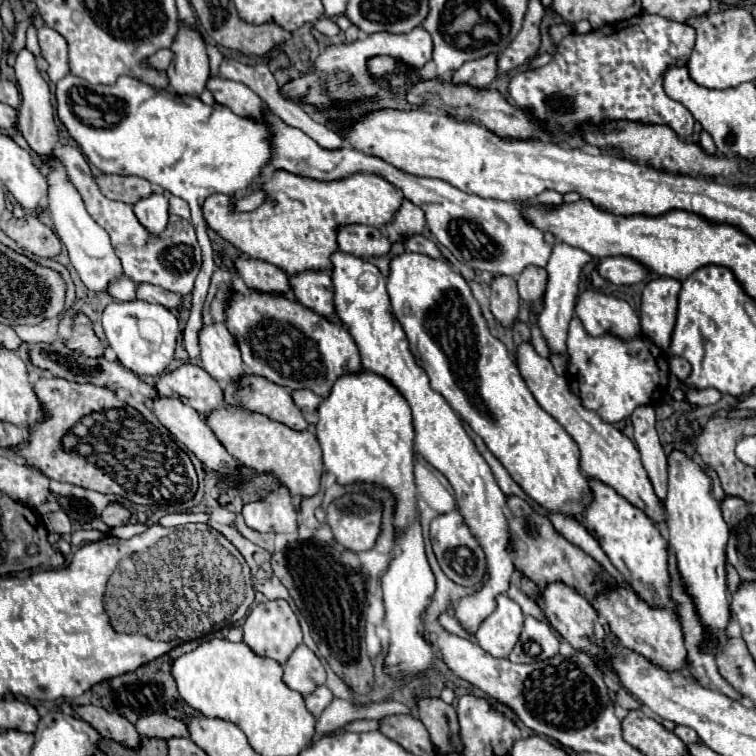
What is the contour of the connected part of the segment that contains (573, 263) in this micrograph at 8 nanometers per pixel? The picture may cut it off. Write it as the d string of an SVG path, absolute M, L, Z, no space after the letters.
M554 243L554 249L552 249L552 257L546 265L546 271L548 271L548 287L546 287L546 293L544 293L544 311L538 319L538 325L540 325L540 331L542 335L546 337L552 353L564 353L566 351L566 333L568 333L568 323L570 319L574 317L574 297L580 289L580 273L582 273L582 267L590 261L592 257L578 249L578 247L570 247L566 243Z

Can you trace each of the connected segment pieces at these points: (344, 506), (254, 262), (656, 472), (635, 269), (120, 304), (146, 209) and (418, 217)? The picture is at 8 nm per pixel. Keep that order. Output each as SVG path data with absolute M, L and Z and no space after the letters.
M364 493L344 495L326 509L334 541L344 549L360 553L372 549L380 531L380 505Z
M240 257L236 261L238 275L246 281L248 287L260 293L272 293L272 295L288 295L288 275L278 269L276 265L270 265L260 259L246 259Z
M640 405L632 413L632 425L634 425L634 441L642 455L642 463L648 471L648 477L654 485L654 491L660 499L666 497L666 453L660 445L658 433L656 433L656 413L652 405Z
M606 257L594 269L598 271L600 277L608 279L614 285L632 285L632 283L638 283L648 273L638 261L628 259L628 257Z
M114 301L102 313L102 325L108 345L116 353L118 361L136 375L160 377L174 359L178 321L162 305L146 301Z
M154 193L146 199L140 199L134 205L138 221L150 231L150 235L160 235L168 225L168 199L162 193Z
M408 199L402 201L398 217L386 227L386 235L392 243L396 243L400 237L408 239L412 235L424 235L426 233L426 217L424 211L416 205L412 205Z

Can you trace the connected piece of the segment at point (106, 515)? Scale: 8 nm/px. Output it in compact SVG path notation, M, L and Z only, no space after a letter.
M110 503L104 511L102 511L102 521L108 527L118 527L118 525L126 525L130 519L130 511L118 503Z

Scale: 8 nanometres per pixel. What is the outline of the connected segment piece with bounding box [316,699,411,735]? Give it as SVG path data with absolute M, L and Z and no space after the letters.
M334 699L328 709L316 719L316 733L328 735L336 731L338 727L344 727L350 721L356 719L379 720L384 715L411 714L410 709L396 701L382 701L367 706L348 703L344 699Z

